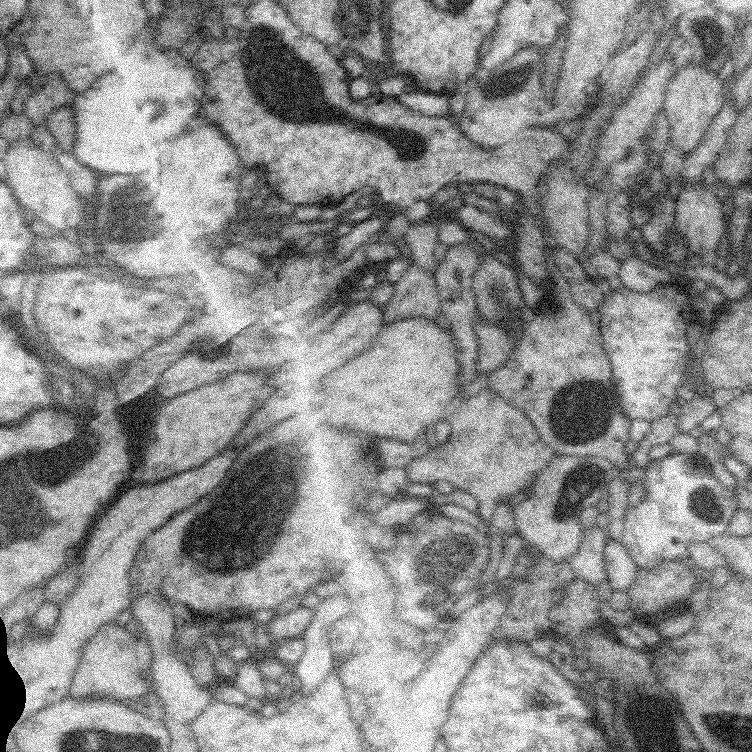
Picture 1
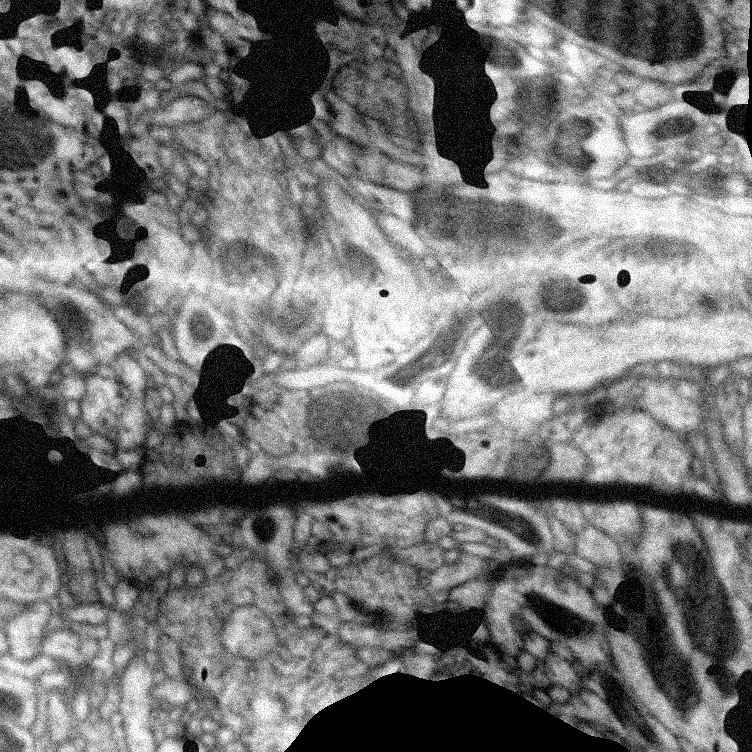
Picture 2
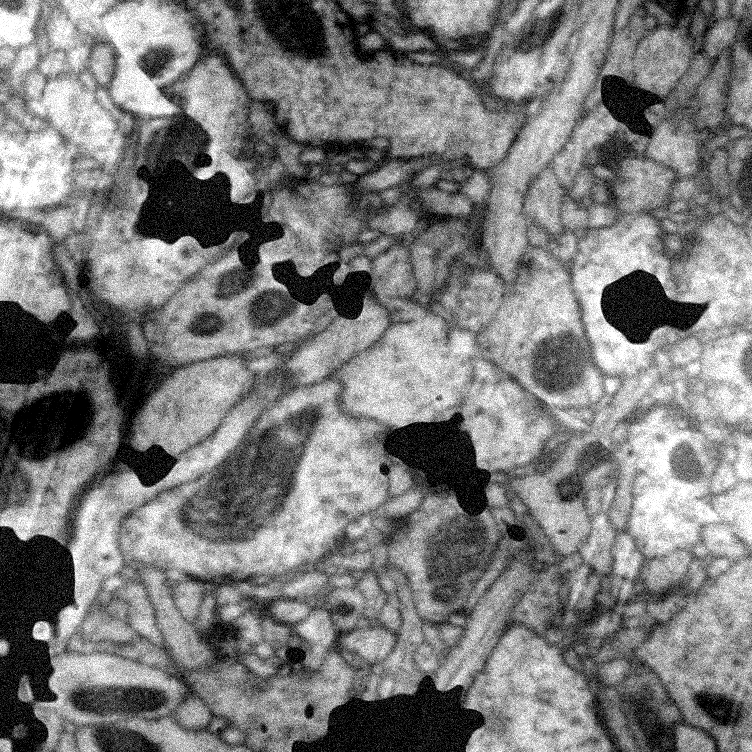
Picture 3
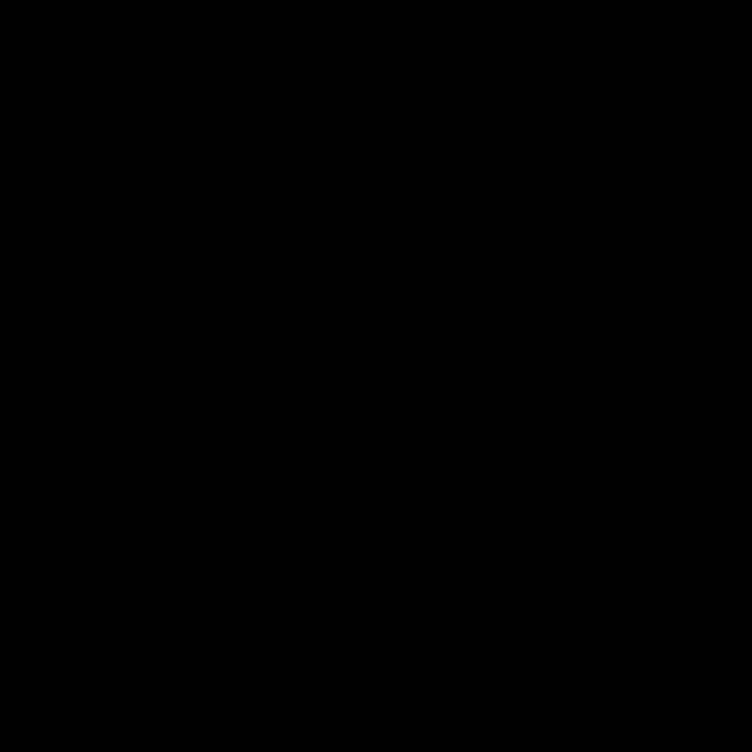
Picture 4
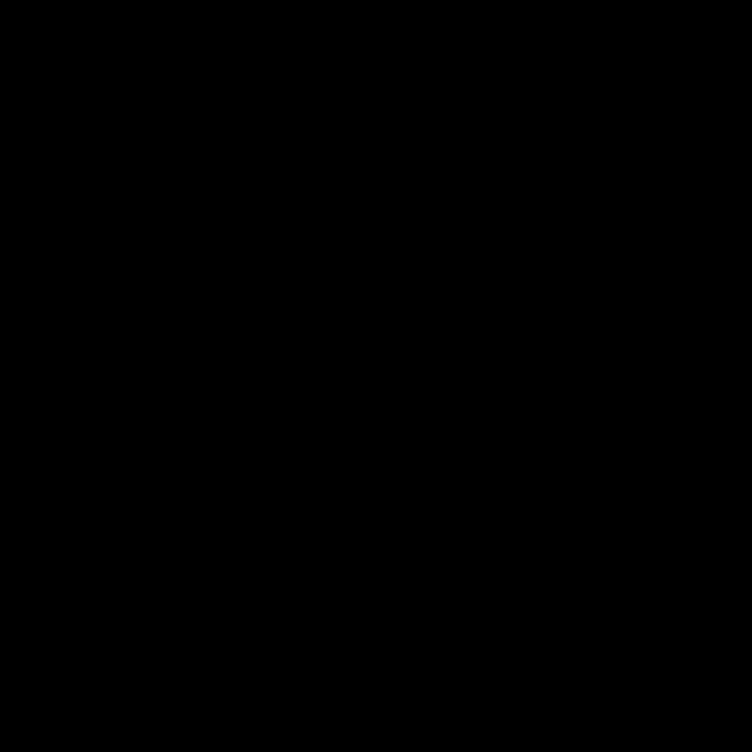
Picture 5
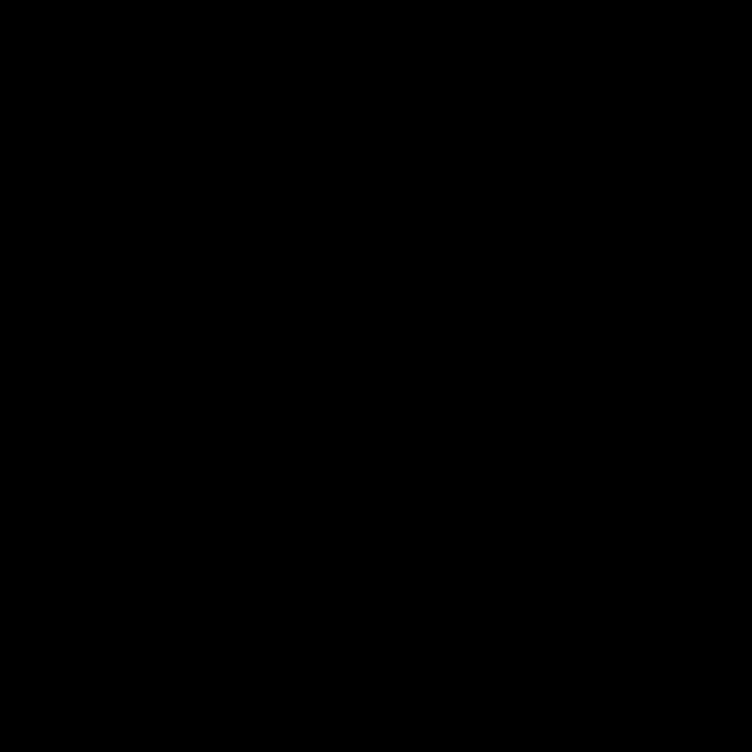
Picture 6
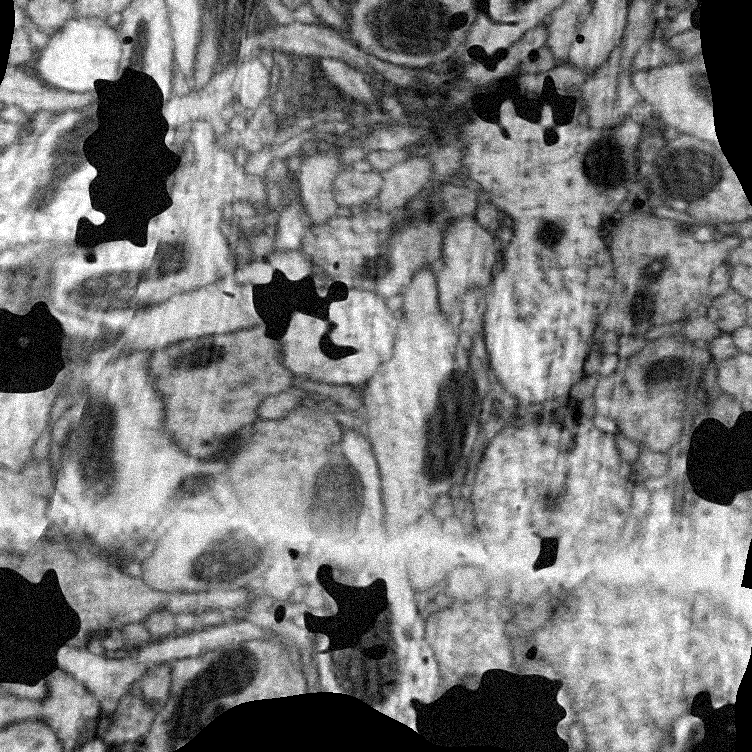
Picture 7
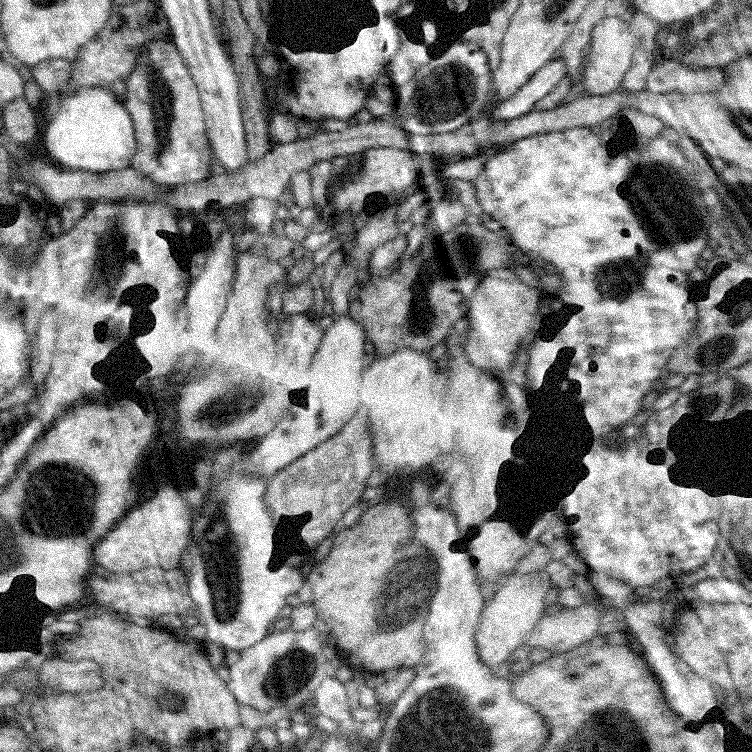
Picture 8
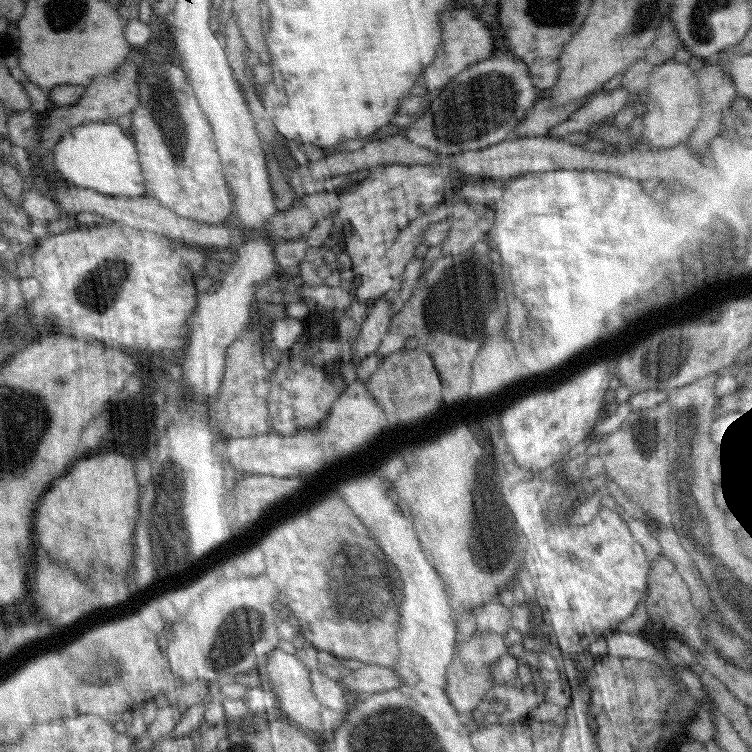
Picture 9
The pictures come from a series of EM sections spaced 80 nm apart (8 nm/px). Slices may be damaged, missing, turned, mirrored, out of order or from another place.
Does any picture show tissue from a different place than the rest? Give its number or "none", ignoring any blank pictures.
2

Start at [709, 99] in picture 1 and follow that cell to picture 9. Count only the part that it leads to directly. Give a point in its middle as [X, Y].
[674, 105]

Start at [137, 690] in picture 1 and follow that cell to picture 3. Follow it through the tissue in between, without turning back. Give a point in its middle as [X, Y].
[110, 624]

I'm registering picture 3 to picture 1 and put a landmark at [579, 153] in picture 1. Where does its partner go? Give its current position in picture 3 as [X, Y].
[552, 124]

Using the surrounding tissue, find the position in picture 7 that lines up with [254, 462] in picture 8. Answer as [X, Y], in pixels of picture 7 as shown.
[152, 324]

